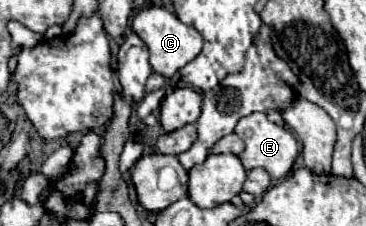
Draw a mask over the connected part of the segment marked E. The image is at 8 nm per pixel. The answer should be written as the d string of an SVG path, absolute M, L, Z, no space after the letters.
M253 112L253 114L249 114L237 122L235 134L245 142L245 150L239 156L245 170L265 168L273 180L281 180L291 172L293 162L299 154L299 142L295 140L291 130L269 122L263 112Z

